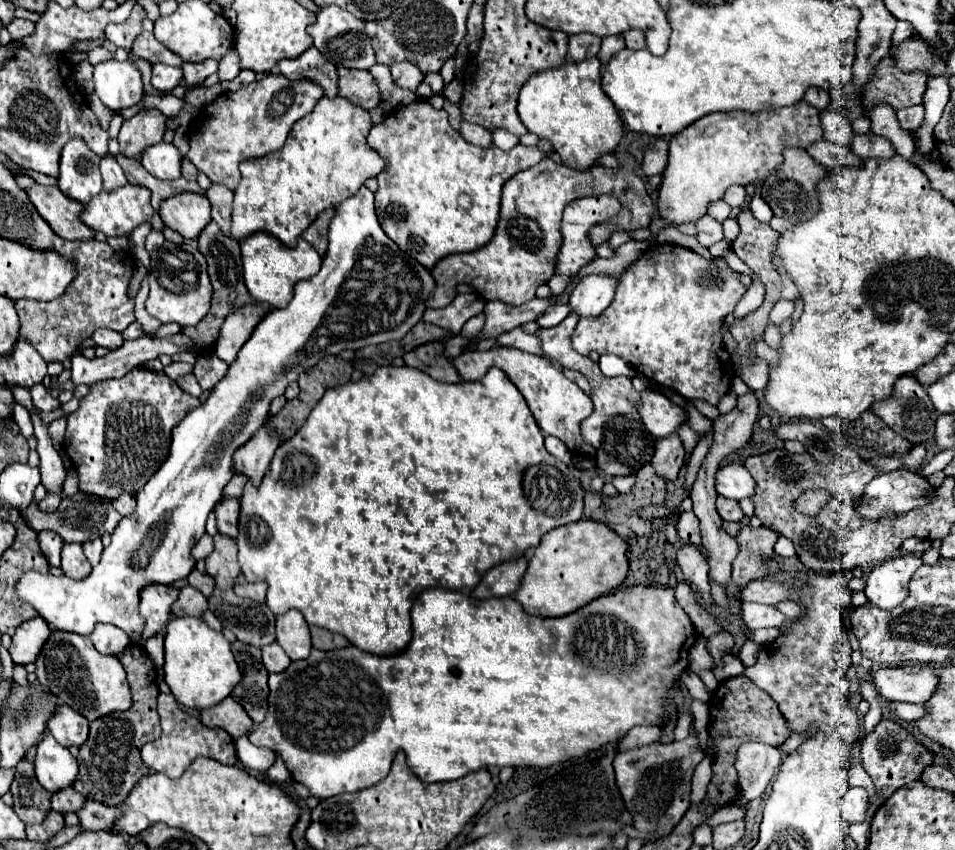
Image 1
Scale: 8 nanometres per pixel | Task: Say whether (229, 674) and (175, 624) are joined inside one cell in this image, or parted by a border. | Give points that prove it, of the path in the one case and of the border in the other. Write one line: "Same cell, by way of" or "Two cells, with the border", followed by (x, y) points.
Same cell, by way of (210, 662)

